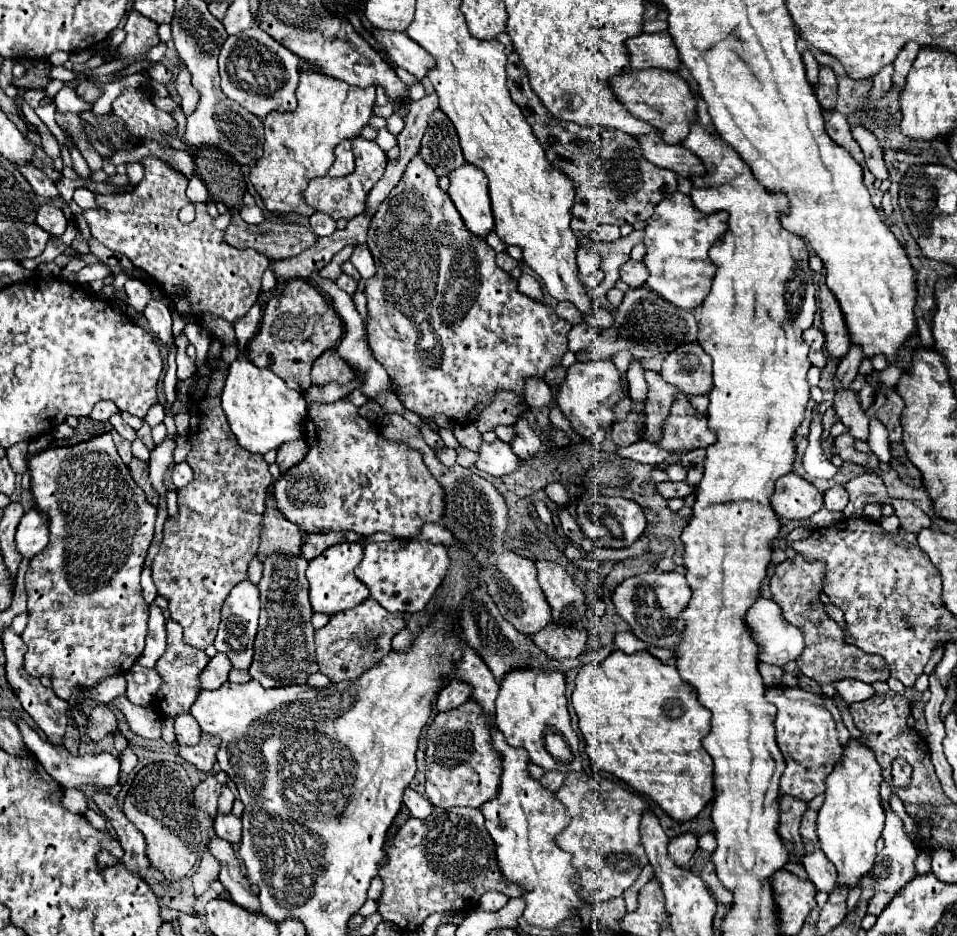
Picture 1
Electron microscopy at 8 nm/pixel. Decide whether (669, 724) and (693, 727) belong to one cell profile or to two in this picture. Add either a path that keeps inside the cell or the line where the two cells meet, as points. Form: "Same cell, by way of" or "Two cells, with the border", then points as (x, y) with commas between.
Same cell, by way of (681, 729)

